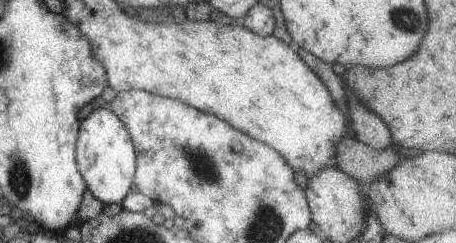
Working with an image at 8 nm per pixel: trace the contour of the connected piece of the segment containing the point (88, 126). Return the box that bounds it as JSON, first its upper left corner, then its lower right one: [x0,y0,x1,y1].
[75,108,136,205]

